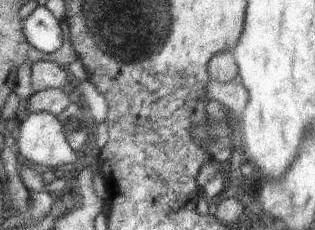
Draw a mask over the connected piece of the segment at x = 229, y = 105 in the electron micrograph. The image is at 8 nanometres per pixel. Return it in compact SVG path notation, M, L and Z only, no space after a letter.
M210 79L204 91L209 100L218 101L232 117L241 115L249 98L247 89L235 79L228 83Z

